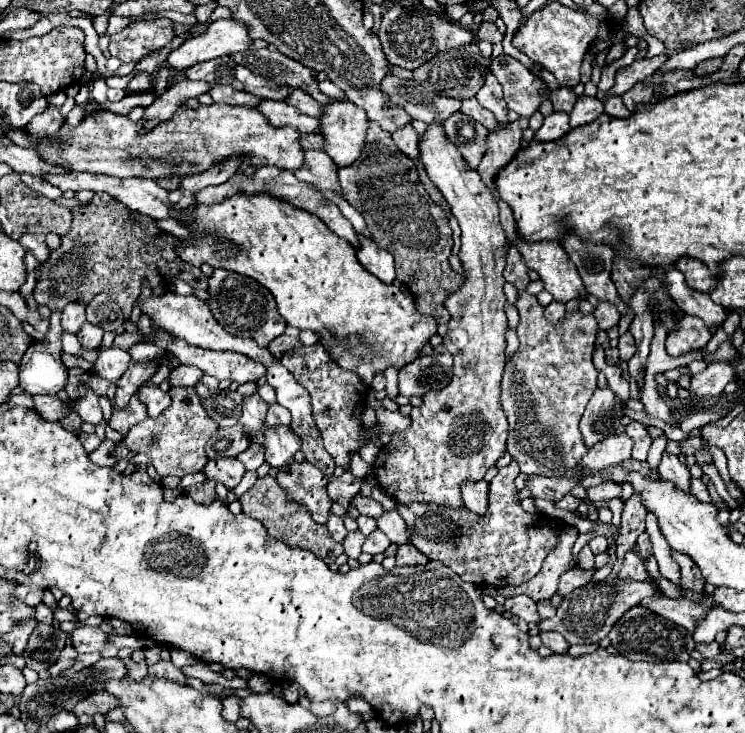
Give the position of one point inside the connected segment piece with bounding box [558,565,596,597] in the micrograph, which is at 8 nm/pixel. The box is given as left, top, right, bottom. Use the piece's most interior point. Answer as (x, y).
(576, 577)

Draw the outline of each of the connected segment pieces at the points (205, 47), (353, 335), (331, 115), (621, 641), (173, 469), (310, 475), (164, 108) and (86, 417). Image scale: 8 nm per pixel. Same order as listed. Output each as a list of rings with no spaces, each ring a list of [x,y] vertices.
[[[218,19],[210,23],[204,35],[186,39],[180,49],[168,55],[166,63],[174,69],[188,69],[190,65],[202,61],[210,61],[236,51],[246,51],[252,43],[254,41],[248,35],[248,25],[236,19]]]
[[[236,195],[220,205],[196,205],[196,217],[192,217],[192,227],[188,229],[190,237],[178,239],[176,243],[176,253],[182,261],[194,267],[208,263],[214,269],[220,267],[256,279],[274,295],[278,311],[288,325],[320,333],[320,343],[326,345],[340,367],[354,371],[366,385],[372,383],[376,373],[388,367],[412,363],[418,351],[428,343],[428,337],[438,329],[432,317],[416,311],[412,295],[404,295],[396,285],[386,285],[368,273],[356,259],[356,249],[348,241],[336,237],[316,215],[284,203],[274,195]]]
[[[334,101],[324,105],[322,135],[326,139],[326,153],[334,159],[336,167],[352,165],[364,151],[368,117],[364,109],[350,101]]]
[[[640,605],[632,607],[622,615],[622,619],[608,633],[608,639],[618,649],[620,655],[632,661],[648,661],[648,663],[688,661],[690,651],[694,649],[694,639],[684,627],[674,625],[672,621],[664,621],[664,617],[658,617],[656,613],[650,613]]]
[[[170,387],[172,405],[160,413],[160,417],[146,417],[138,425],[134,425],[124,443],[134,453],[146,453],[152,457],[152,465],[156,467],[160,477],[184,477],[188,473],[200,473],[208,463],[204,453],[204,445],[210,441],[212,433],[219,428],[216,421],[210,417],[200,402],[194,387]]]
[[[290,461],[288,465],[280,467],[276,473],[278,485],[288,493],[288,499],[300,505],[306,505],[312,519],[320,525],[326,525],[332,499],[326,493],[328,477],[320,473],[312,463]]]
[[[184,79],[172,87],[168,87],[160,97],[154,99],[150,107],[144,109],[144,125],[140,133],[148,133],[150,129],[158,127],[160,123],[172,119],[176,109],[184,105],[188,99],[196,99],[204,93],[208,93],[216,83],[194,83],[190,79]]]
[[[80,387],[80,391],[82,391],[82,399],[74,403],[76,413],[80,415],[82,421],[98,425],[102,421],[102,409],[98,405],[98,397],[88,387]]]

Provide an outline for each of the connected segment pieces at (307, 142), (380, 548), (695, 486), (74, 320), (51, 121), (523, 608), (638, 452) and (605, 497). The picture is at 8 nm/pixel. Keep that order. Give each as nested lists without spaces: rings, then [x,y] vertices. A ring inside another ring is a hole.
[[[301,134],[300,141],[304,149],[316,149],[324,151],[324,139],[319,134]]]
[[[376,529],[374,533],[370,533],[366,537],[366,543],[362,545],[362,551],[370,553],[370,555],[376,555],[376,553],[384,553],[388,549],[388,545],[390,545],[388,537],[380,529]]]
[[[690,477],[690,489],[692,489],[694,497],[698,497],[700,501],[710,501],[710,493],[706,491],[706,485],[702,483],[702,479]]]
[[[74,301],[72,305],[66,305],[62,311],[62,329],[68,333],[76,333],[82,327],[82,323],[86,321],[84,309],[86,309],[86,305],[82,301]]]
[[[50,105],[50,107],[46,107],[44,113],[36,115],[36,117],[24,127],[24,131],[26,131],[26,133],[32,133],[34,137],[50,137],[50,135],[54,135],[54,133],[60,129],[62,123],[64,123],[64,119],[62,119],[62,115],[60,115],[60,109]]]
[[[518,595],[518,597],[510,597],[506,599],[504,603],[504,609],[516,617],[516,619],[524,619],[526,623],[538,623],[540,621],[540,615],[536,611],[536,603],[526,597],[526,595]]]
[[[634,421],[634,423],[630,423],[630,425],[626,427],[626,433],[634,439],[632,459],[636,459],[636,461],[646,461],[646,455],[648,455],[648,449],[650,449],[652,439],[650,439],[648,431],[644,429],[644,425],[640,425],[638,421]]]
[[[604,481],[600,485],[594,485],[594,487],[588,487],[588,499],[592,501],[592,493],[598,493],[596,495],[596,501],[610,501],[614,497],[620,497],[622,489],[618,483],[612,483],[612,481]]]

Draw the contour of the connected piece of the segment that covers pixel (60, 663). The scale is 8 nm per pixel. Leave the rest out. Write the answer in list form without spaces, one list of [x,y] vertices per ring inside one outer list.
[[[66,643],[66,647],[62,649],[62,653],[60,653],[58,661],[48,669],[48,671],[50,671],[50,675],[52,675],[52,677],[56,677],[60,671],[64,671],[64,669],[72,667],[72,665],[74,665],[76,655],[78,655],[78,653],[76,653],[76,649],[72,649],[72,645],[68,645],[68,643]]]

